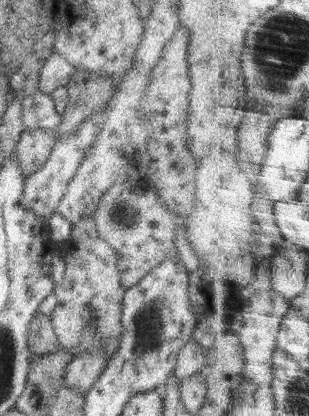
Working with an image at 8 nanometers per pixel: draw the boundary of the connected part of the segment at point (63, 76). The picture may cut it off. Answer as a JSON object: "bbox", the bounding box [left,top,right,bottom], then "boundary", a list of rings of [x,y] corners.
{"bbox":[37,49,76,95],"boundary":[[[52,49],[50,50],[51,54],[42,65],[37,81],[38,92],[49,95],[59,87],[66,87],[69,78],[76,71],[76,67],[59,57]]]}

